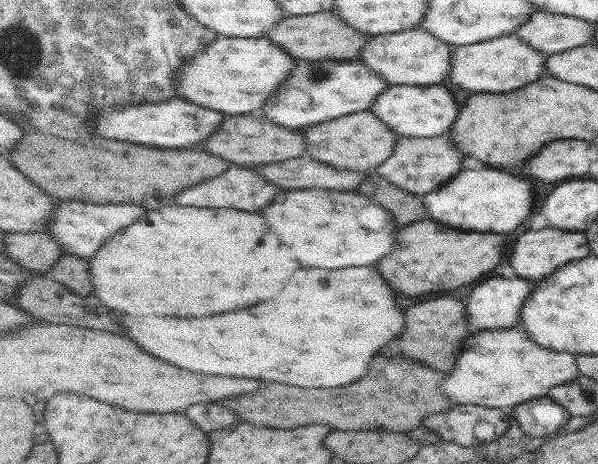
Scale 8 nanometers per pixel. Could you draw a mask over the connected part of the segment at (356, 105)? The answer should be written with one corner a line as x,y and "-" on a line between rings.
297,60
297,67
291,71
289,79
283,81
281,89
267,101
260,115
287,128
306,129
314,124
370,110
390,85
376,70
360,61

